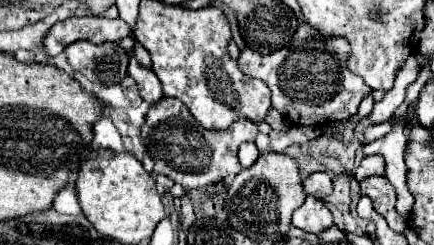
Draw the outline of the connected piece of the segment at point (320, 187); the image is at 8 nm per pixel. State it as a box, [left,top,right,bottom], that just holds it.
[303,172,333,200]

